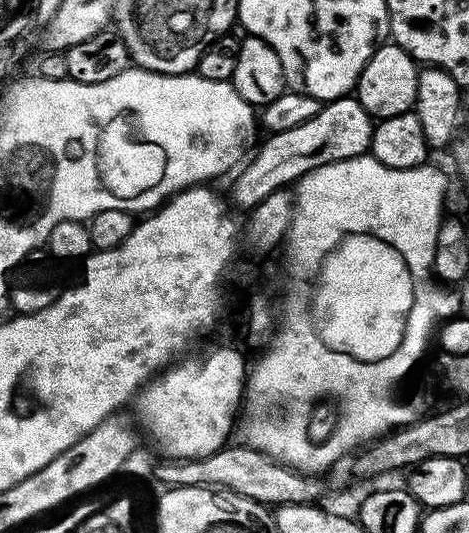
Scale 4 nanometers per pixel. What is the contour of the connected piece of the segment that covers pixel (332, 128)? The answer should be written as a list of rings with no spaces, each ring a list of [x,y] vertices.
[[[357,97],[337,98],[323,105],[312,120],[296,128],[280,130],[269,135],[270,139],[258,150],[254,163],[243,172],[234,186],[234,198],[242,206],[257,207],[269,194],[289,187],[308,172],[326,163],[341,159],[361,157],[369,151],[375,121],[359,104]]]

